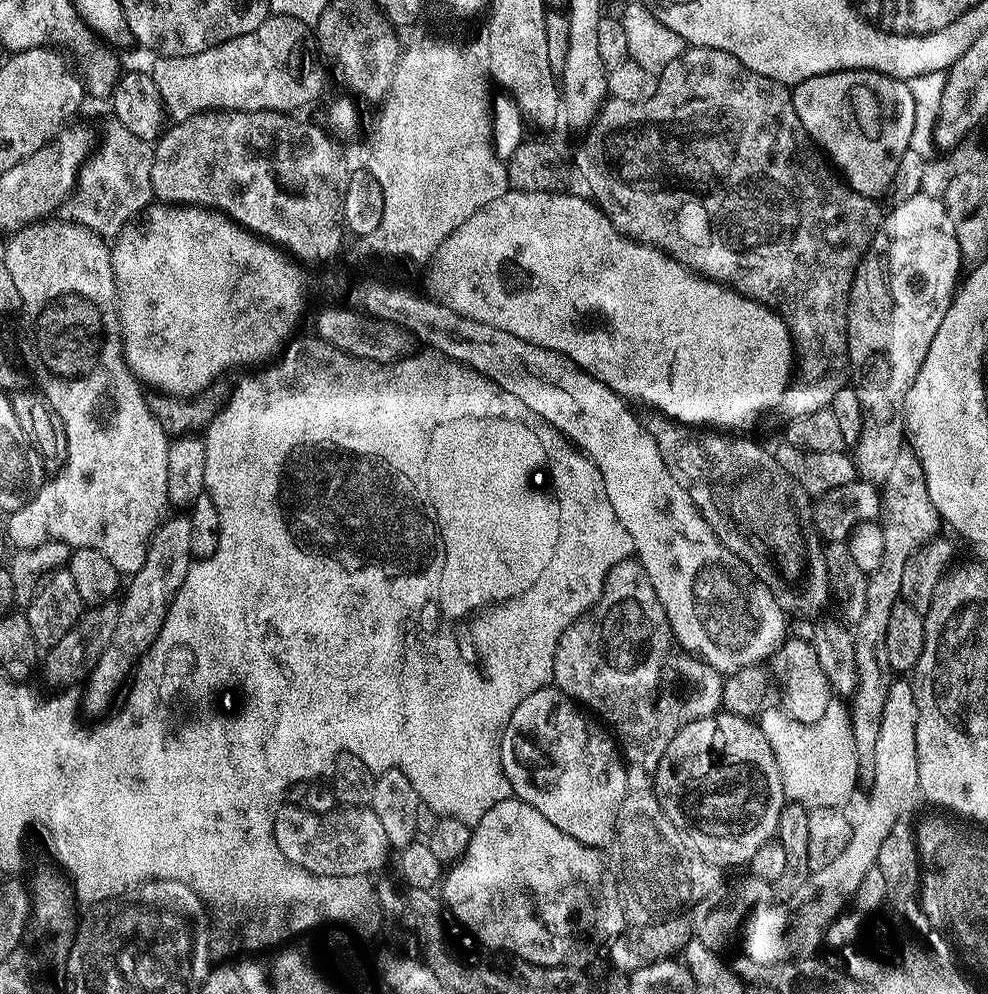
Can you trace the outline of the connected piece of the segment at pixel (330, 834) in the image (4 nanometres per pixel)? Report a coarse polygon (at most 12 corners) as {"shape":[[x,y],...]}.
{"shape":[[371,806],[277,807],[272,836],[319,876],[368,876],[390,852]]}

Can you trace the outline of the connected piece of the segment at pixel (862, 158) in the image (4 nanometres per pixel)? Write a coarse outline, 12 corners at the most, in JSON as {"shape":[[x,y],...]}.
{"shape":[[806,78],[798,122],[844,183],[883,197],[912,147],[908,83]]}

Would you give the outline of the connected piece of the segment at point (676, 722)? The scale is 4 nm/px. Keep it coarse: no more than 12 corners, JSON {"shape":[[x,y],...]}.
{"shape":[[635,558],[564,631],[555,687],[610,729],[629,792],[721,711]]}

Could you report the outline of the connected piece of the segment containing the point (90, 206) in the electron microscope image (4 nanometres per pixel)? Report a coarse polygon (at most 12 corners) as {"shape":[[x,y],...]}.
{"shape":[[112,126],[71,219],[119,236],[153,203],[149,141]]}

